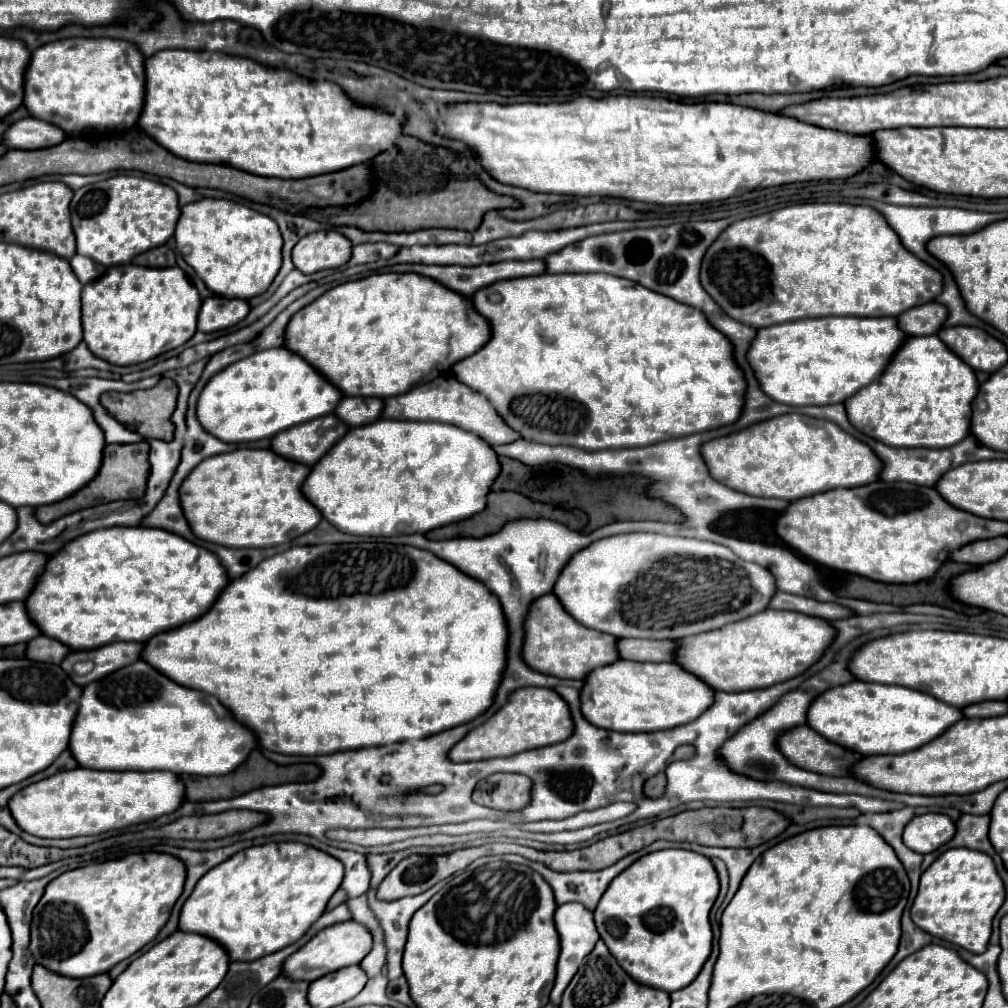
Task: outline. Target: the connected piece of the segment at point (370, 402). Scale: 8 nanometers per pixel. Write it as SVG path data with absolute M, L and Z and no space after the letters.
M345 396L337 406L337 414L351 428L353 426L365 426L365 424L373 424L375 420L381 418L383 406L385 406L383 398Z

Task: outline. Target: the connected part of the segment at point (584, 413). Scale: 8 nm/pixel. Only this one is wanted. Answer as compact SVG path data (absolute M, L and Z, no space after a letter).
M541 274L541 278L519 278L513 282L499 282L499 286L487 286L485 290L479 290L479 294L473 296L473 304L477 306L477 312L481 316L491 318L493 338L489 340L489 346L481 348L477 354L453 366L453 374L457 374L461 382L471 386L479 394L485 394L493 402L495 410L505 416L505 422L523 438L549 444L567 444L583 450L637 448L665 442L669 438L681 438L729 426L735 424L743 414L747 382L735 362L731 340L717 328L713 328L709 320L705 320L705 314L701 310L693 310L687 304L675 302L673 298L647 290L645 286L635 284L633 280L609 274Z

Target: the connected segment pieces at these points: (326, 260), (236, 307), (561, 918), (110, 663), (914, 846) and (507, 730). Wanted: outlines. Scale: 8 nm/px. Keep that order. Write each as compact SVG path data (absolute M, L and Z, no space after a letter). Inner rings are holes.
M319 230L303 236L293 248L293 264L303 274L339 268L349 262L353 244L337 230Z
M209 296L203 300L199 312L199 332L217 332L239 324L249 314L247 300L231 300L223 296Z
M577 904L557 906L555 910L555 928L561 940L561 954L557 960L557 976L551 990L551 1002L557 1006L561 1002L561 994L577 974L583 958L593 950L599 934L593 924L593 914Z
M113 642L109 646L101 646L97 650L77 650L77 652L71 652L61 668L71 676L71 680L79 686L87 686L89 682L95 682L97 678L105 678L109 676L113 670L119 670L119 668L125 668L137 660L141 660L141 652L143 652L145 644L141 642ZM83 660L93 660L95 668L87 674L87 676L79 676L73 672L73 666L77 662L83 662Z
M945 814L915 816L903 830L903 842L913 852L929 854L947 844L955 834L955 824Z
M521 688L515 690L507 704L491 716L485 724L473 728L451 752L449 758L453 762L475 762L489 758L507 758L519 752L559 744L567 740L575 732L575 724L569 712L569 704L551 688Z

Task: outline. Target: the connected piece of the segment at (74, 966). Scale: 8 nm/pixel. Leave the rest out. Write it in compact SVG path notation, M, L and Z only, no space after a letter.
M157 852L131 854L119 860L89 864L63 872L47 884L43 898L33 910L29 952L35 964L41 964L65 978L89 978L109 972L115 964L141 950L159 934L171 914L173 904L183 892L183 882L185 866L181 866L181 860Z

